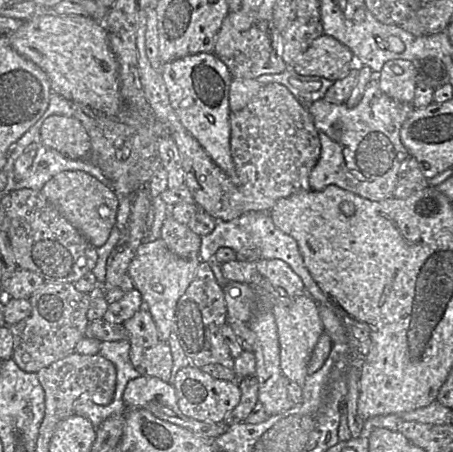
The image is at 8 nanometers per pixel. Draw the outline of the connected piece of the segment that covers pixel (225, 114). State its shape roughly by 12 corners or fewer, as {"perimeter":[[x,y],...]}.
{"perimeter":[[213,52],[164,63],[185,129],[237,182],[228,67]]}

